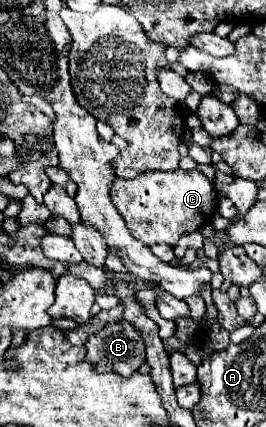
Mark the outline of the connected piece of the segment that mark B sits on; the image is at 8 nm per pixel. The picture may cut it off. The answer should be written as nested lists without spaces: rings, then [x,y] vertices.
[[[121,319],[121,323],[107,323],[101,331],[93,333],[89,341],[85,341],[85,353],[85,361],[93,363],[97,371],[113,371],[121,377],[129,377],[145,363],[145,341],[133,325]]]

